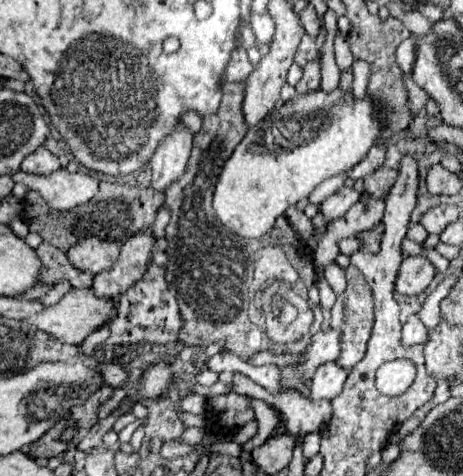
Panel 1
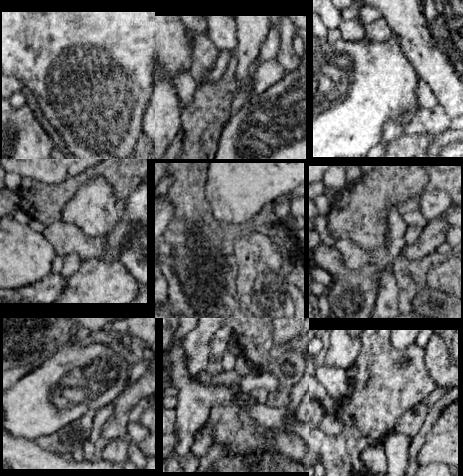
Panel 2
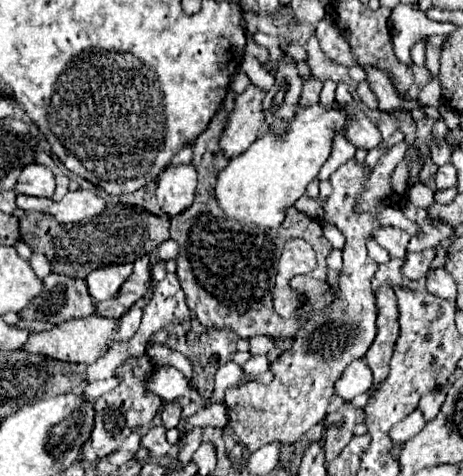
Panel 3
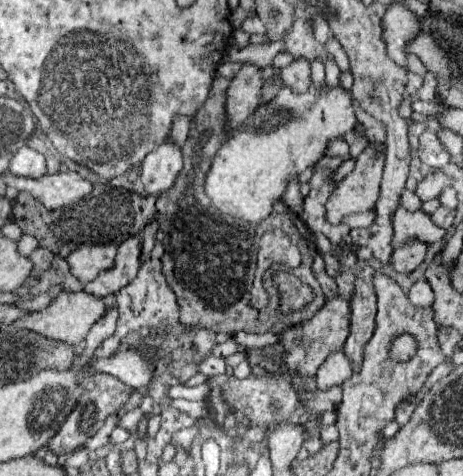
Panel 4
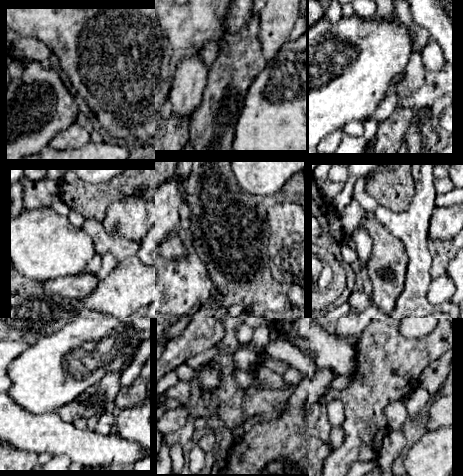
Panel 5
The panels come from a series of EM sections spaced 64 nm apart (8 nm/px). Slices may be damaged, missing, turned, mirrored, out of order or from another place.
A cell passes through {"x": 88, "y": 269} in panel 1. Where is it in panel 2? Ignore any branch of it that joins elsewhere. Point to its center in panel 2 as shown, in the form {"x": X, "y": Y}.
{"x": 94, "y": 211}

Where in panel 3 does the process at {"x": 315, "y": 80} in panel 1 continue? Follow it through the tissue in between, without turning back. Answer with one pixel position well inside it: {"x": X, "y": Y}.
{"x": 313, "y": 88}

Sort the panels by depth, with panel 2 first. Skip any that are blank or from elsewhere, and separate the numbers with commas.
2, 5, 1, 4, 3

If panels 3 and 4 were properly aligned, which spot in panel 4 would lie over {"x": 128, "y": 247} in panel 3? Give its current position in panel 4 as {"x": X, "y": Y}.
{"x": 111, "y": 233}

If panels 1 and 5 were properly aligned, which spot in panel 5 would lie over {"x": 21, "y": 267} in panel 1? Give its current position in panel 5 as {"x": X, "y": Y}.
{"x": 58, "y": 248}

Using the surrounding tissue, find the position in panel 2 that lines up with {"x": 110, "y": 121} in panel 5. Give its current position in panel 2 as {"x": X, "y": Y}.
{"x": 78, "y": 157}

